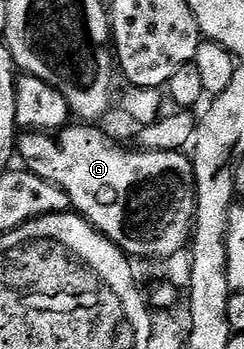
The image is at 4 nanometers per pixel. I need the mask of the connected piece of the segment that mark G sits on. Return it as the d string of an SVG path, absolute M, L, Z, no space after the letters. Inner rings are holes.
M69 124L58 137L48 132L24 132L18 138L18 158L23 169L60 186L70 196L72 210L81 214L125 254L136 258L172 258L189 245L196 221L196 177L192 159L179 150L123 150L111 142L96 124Z

